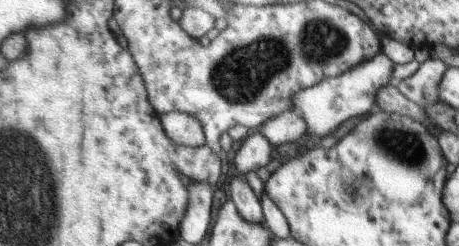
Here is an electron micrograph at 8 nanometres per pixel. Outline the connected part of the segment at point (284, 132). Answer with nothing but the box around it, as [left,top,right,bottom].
[260,110,307,145]

